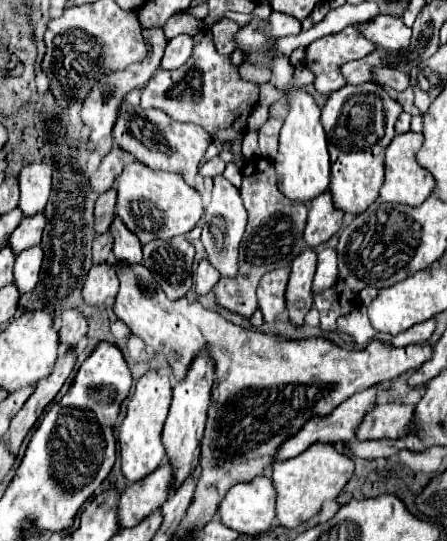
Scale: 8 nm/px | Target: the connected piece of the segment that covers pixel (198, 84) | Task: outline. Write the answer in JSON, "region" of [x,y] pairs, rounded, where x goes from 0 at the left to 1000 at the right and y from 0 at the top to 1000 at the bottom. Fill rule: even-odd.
{"region":[[[447,57],[434,79],[430,105],[389,131],[349,131],[318,168],[322,201],[358,201],[376,216],[398,220],[403,227],[438,227],[465,242],[483,264],[523,264],[550,246],[550,220],[564,198],[577,187],[582,165],[568,153],[537,146],[532,124],[519,120],[515,105],[501,105],[483,94],[474,65]]]}

